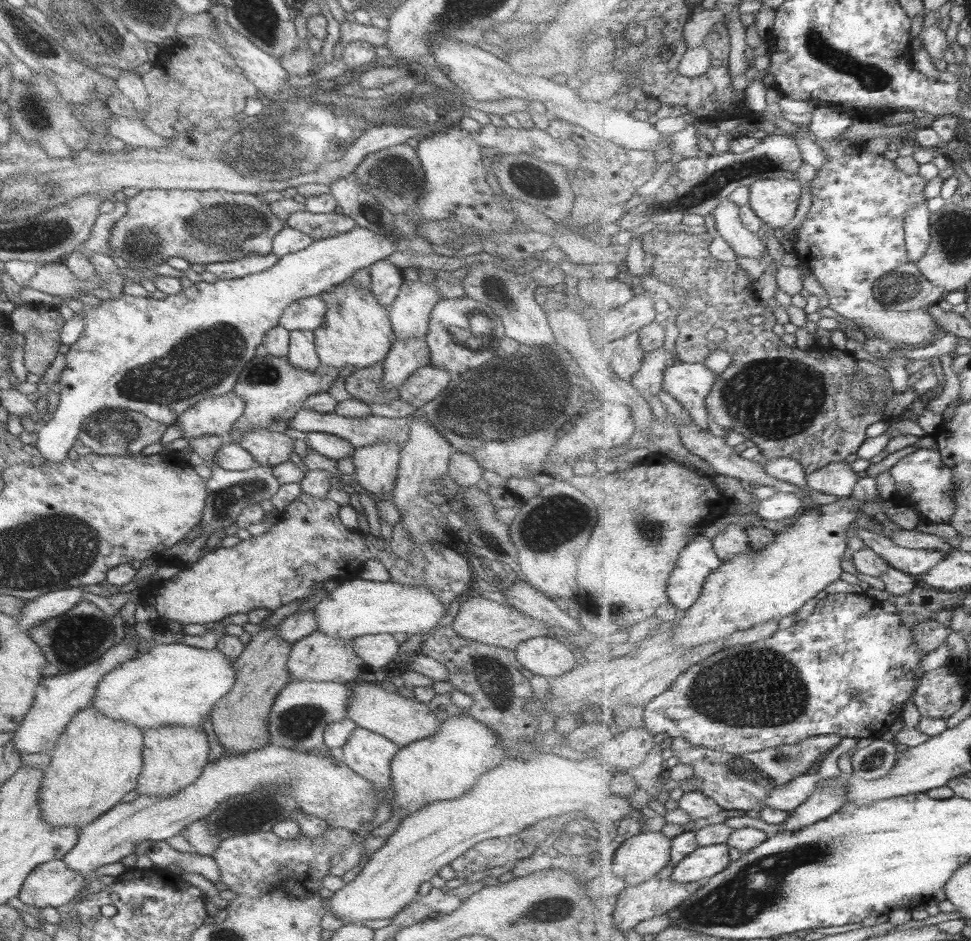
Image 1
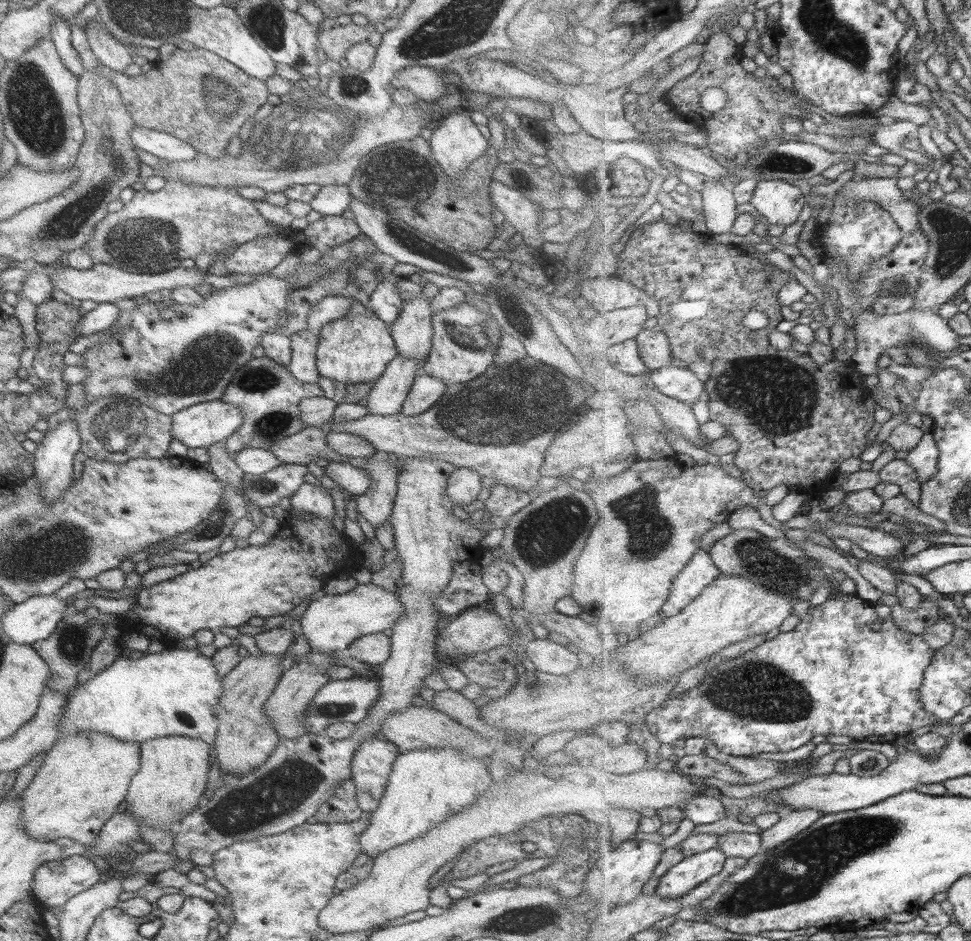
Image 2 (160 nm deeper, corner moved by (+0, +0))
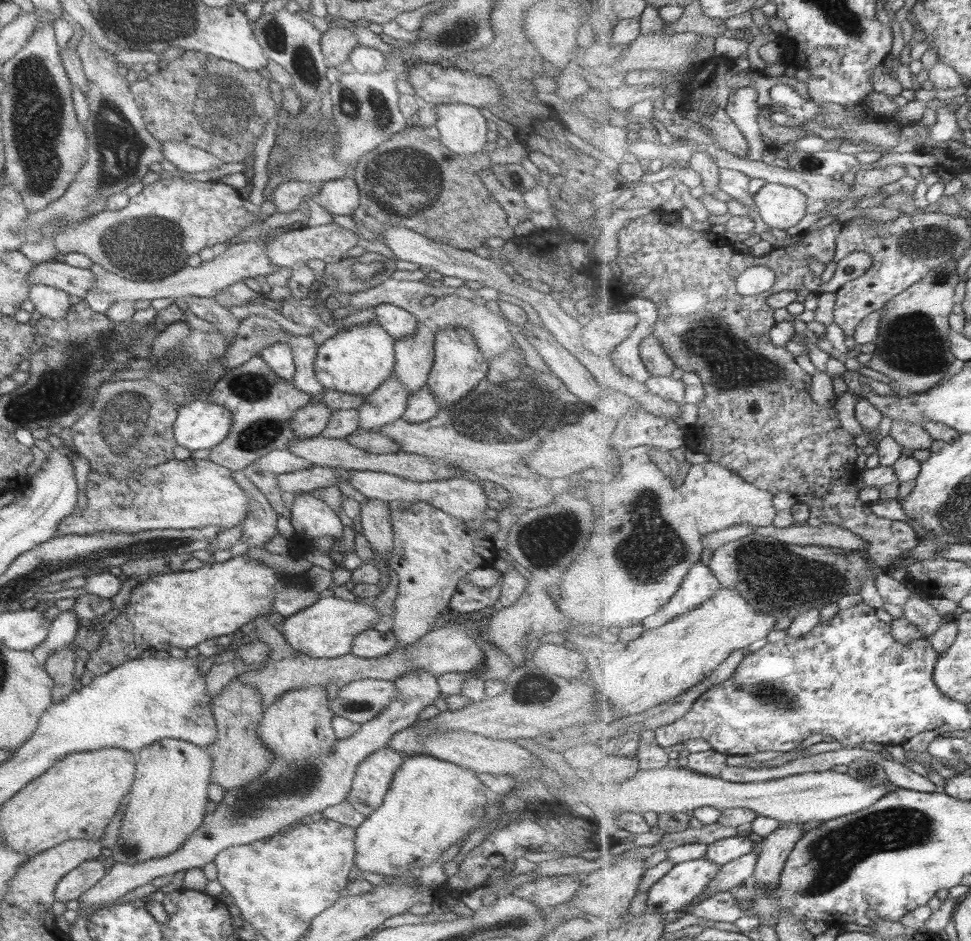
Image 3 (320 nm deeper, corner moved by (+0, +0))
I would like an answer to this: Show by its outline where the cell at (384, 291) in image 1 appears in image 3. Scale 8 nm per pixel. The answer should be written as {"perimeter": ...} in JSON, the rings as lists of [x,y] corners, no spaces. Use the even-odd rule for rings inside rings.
{"perimeter":[[[376,305],[371,308],[375,314],[375,320],[385,333],[394,341],[409,339],[417,331],[416,319],[407,311],[400,310],[392,305]]]}

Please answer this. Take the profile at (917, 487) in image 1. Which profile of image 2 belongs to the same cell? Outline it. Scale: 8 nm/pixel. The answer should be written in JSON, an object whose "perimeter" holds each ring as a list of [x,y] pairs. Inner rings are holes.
{"perimeter":[[[926,430],[921,443],[908,451],[905,460],[917,469],[919,482],[923,484],[937,474],[939,457],[940,448],[934,435],[931,430]]]}

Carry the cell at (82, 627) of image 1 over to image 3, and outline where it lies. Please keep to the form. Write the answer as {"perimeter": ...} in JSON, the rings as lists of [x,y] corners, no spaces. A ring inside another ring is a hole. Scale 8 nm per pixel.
{"perimeter":[[[77,640],[54,652],[44,664],[44,671],[53,681],[50,688],[52,702],[61,702],[71,691],[76,682],[73,664],[75,663],[74,650],[77,648]]]}

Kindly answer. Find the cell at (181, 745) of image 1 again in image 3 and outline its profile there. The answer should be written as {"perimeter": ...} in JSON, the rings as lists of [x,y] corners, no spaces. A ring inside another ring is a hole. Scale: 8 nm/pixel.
{"perimeter":[[[161,738],[133,755],[134,778],[124,800],[126,808],[120,820],[117,842],[106,851],[116,863],[129,866],[175,853],[199,828],[208,804],[207,786],[212,763],[205,747],[174,738]]]}

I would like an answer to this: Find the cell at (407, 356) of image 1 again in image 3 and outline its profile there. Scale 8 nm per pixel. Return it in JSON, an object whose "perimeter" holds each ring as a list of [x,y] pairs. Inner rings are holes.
{"perimeter":[[[391,374],[375,391],[363,397],[363,402],[356,409],[358,428],[377,433],[383,426],[395,422],[405,410],[408,396],[403,386]]]}

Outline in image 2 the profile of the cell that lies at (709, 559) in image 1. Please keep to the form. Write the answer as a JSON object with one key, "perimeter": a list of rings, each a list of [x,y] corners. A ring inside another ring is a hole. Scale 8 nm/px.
{"perimeter":[[[699,549],[692,561],[673,581],[672,596],[663,605],[660,615],[672,617],[681,614],[685,607],[691,605],[710,584],[715,583],[721,576],[721,570],[713,562],[710,551]]]}

